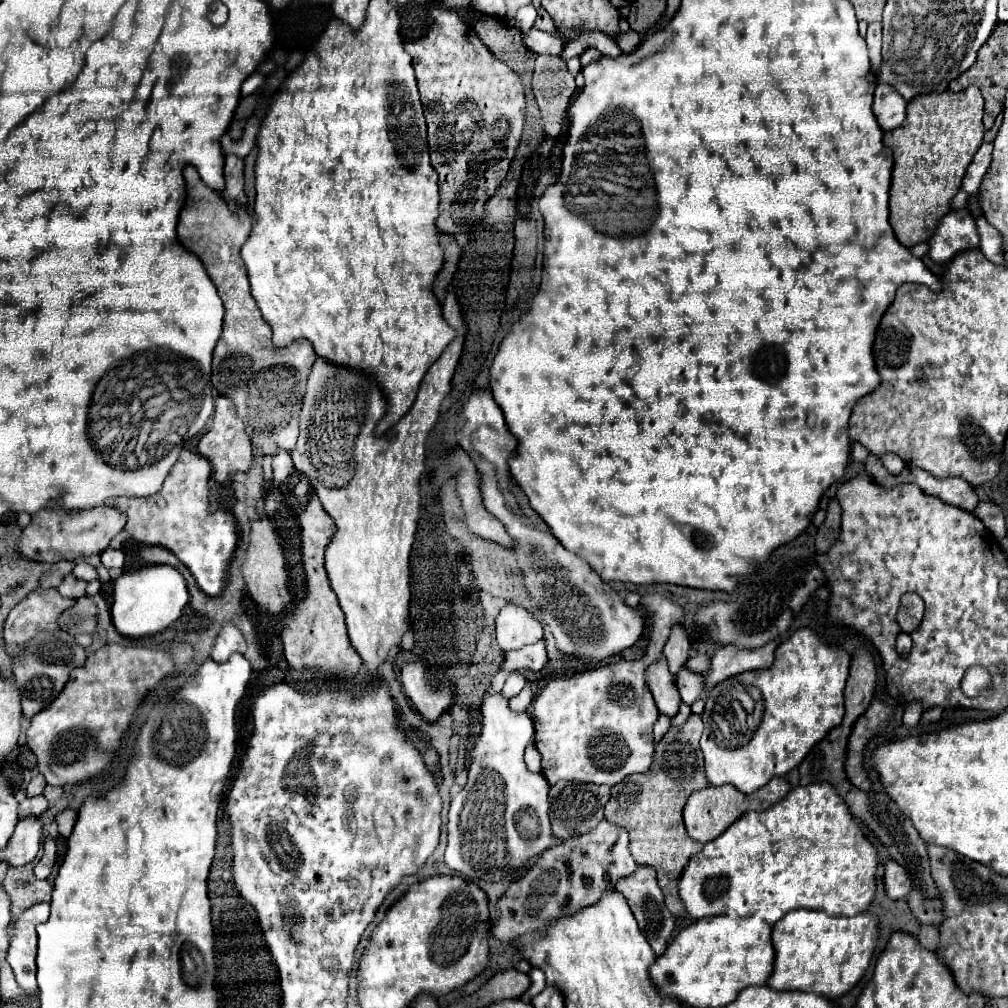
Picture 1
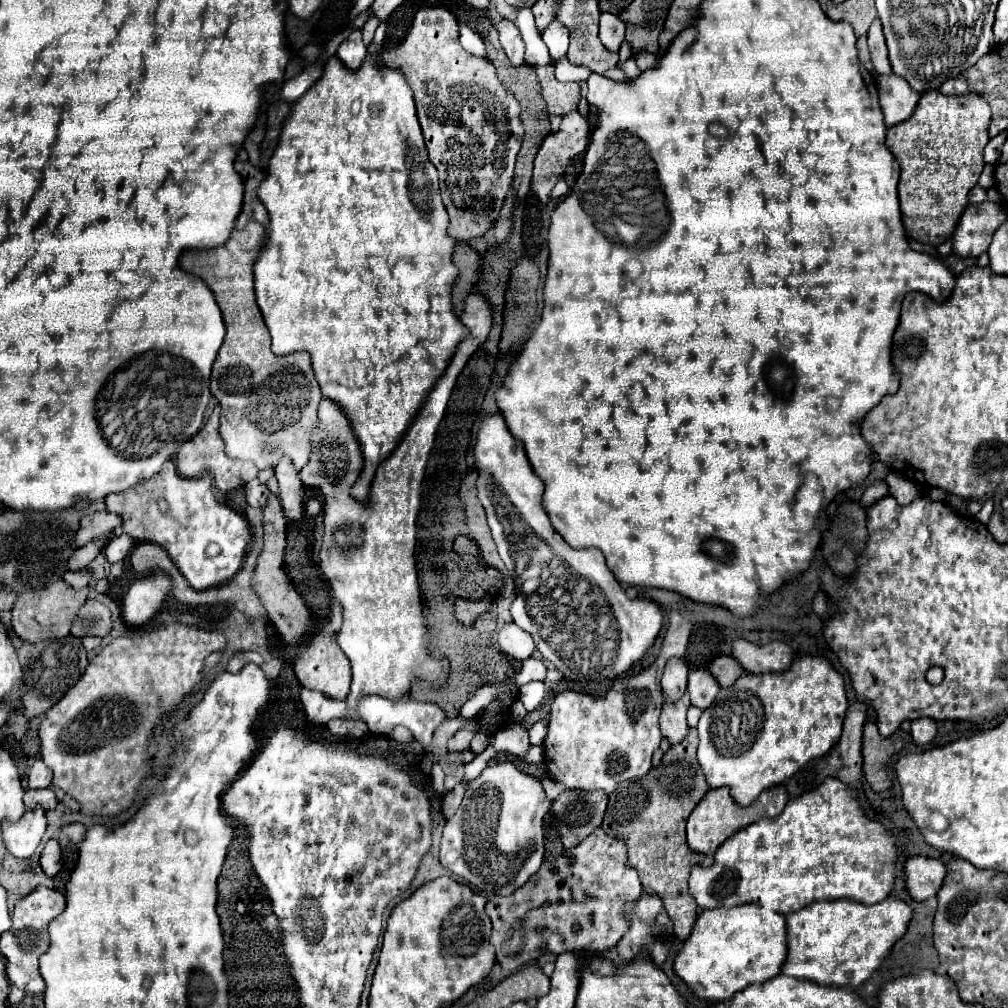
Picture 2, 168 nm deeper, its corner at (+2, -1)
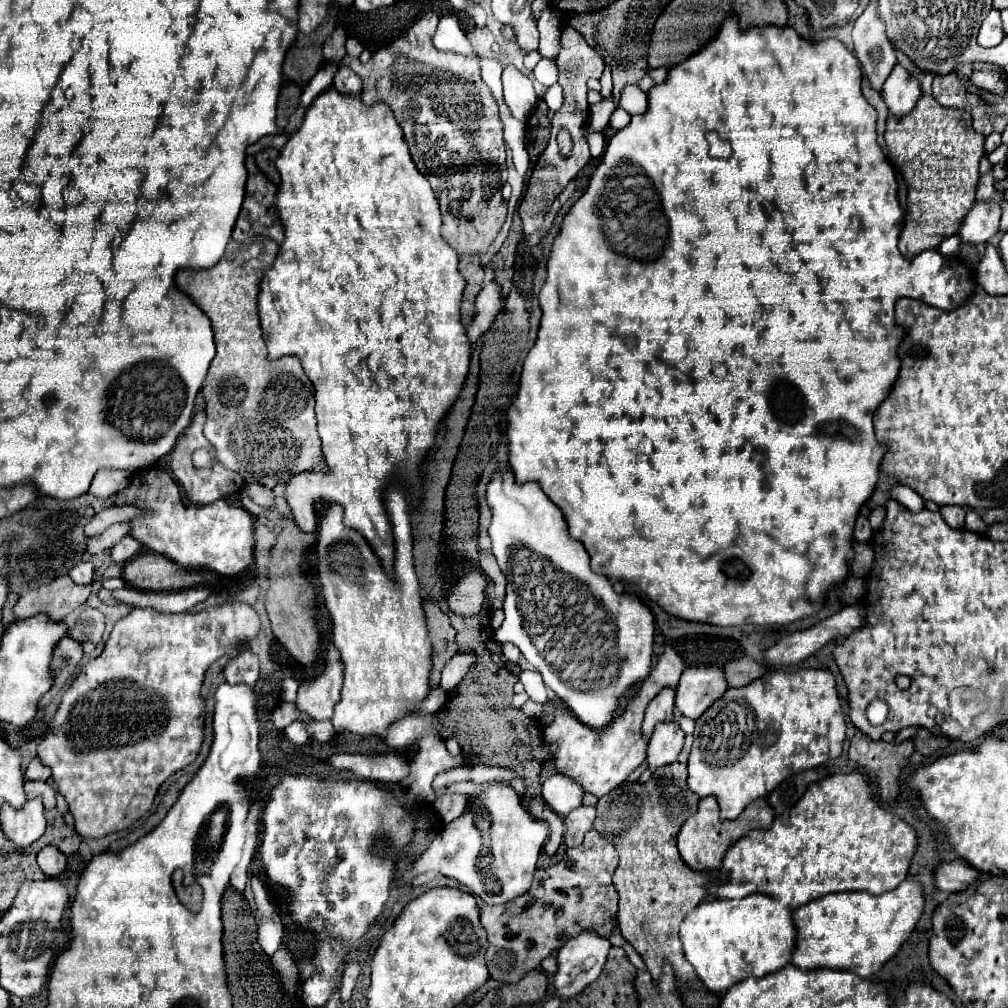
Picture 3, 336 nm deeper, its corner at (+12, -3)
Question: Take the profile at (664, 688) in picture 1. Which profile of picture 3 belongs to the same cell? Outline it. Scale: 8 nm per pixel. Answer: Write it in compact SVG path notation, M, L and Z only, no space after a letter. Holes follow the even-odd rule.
M674 722L656 726L648 742L648 754L646 754L648 768L654 772L660 766L676 762L682 746L684 746L684 732Z

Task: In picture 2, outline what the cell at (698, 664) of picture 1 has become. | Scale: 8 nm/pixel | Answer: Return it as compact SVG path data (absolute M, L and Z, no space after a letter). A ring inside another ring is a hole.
M718 656L710 662L708 666L708 672L718 680L718 684L722 688L728 688L730 684L734 684L734 680L738 680L742 674L742 668L738 668L738 664L734 662L732 656Z

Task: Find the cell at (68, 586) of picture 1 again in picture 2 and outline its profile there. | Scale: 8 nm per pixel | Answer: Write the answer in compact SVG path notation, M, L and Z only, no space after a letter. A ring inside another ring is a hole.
M86 570L66 572L62 578L64 578L64 582L66 582L70 588L74 588L74 590L82 590L82 588L86 588L88 582L90 582L90 574L88 574Z

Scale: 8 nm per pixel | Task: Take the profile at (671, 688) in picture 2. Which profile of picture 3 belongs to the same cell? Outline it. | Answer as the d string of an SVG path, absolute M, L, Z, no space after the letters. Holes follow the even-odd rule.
M670 688L662 690L648 706L642 722L642 734L646 740L650 740L654 726L660 722L670 722L674 714L674 692Z

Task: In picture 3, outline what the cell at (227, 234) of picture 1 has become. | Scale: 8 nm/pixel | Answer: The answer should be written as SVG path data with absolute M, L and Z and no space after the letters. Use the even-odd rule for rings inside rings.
M272 240L252 242L240 256L234 260L220 260L216 268L208 270L180 270L176 274L176 286L210 318L216 358L208 370L202 394L206 400L206 426L204 434L210 444L216 448L218 460L232 472L238 472L246 484L258 482L262 486L274 488L286 484L290 476L312 470L318 458L322 456L320 438L316 434L314 420L314 386L302 370L302 364L296 356L284 356L278 360L268 358L268 350L262 338L260 316L258 316L258 294L260 280L264 272L272 266L278 256L278 244Z

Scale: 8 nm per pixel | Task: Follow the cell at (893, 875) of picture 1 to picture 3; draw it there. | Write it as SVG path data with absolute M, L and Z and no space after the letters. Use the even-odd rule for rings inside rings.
M954 860L936 868L936 886L946 892L960 892L974 884L982 874L964 860Z

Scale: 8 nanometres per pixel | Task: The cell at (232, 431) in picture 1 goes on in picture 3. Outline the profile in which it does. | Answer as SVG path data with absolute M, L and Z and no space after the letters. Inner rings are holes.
M196 412L196 416L192 418L192 424L186 428L186 432L180 436L176 448L172 450L172 474L176 476L176 480L182 484L184 492L186 492L186 498L194 504L212 504L220 498L228 498L232 494L236 494L242 486L244 486L244 480L240 478L240 474L232 472L232 470L226 470L216 458L214 458L214 464L210 470L200 470L200 468L194 468L192 464L192 452L196 448L206 448L206 450L212 450L212 444L206 440L202 428L204 428L204 422L206 422L206 412Z

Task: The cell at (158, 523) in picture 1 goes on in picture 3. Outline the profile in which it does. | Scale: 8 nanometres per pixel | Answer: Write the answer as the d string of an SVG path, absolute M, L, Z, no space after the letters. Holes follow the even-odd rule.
M150 468L136 472L130 486L116 494L114 504L130 504L148 510L146 516L130 522L130 536L140 540L148 550L174 560L178 566L208 568L222 576L234 576L242 572L254 558L254 532L250 514L244 508L230 506L226 500L216 500L206 506L196 506L188 500L184 504L178 484L166 470Z

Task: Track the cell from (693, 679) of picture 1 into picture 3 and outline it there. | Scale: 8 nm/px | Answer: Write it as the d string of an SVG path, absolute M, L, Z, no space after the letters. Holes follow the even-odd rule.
M692 666L692 668L686 668L682 678L680 678L680 684L676 688L676 710L680 710L682 716L698 720L716 702L716 698L724 696L726 690L728 690L728 682L724 678L722 668L716 668L716 666Z

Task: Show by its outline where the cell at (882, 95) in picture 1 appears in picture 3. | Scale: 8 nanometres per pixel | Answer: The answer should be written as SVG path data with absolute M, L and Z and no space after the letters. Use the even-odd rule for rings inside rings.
M896 64L882 90L882 98L888 104L890 114L894 116L908 114L916 106L920 96L922 96L920 82L900 64Z

